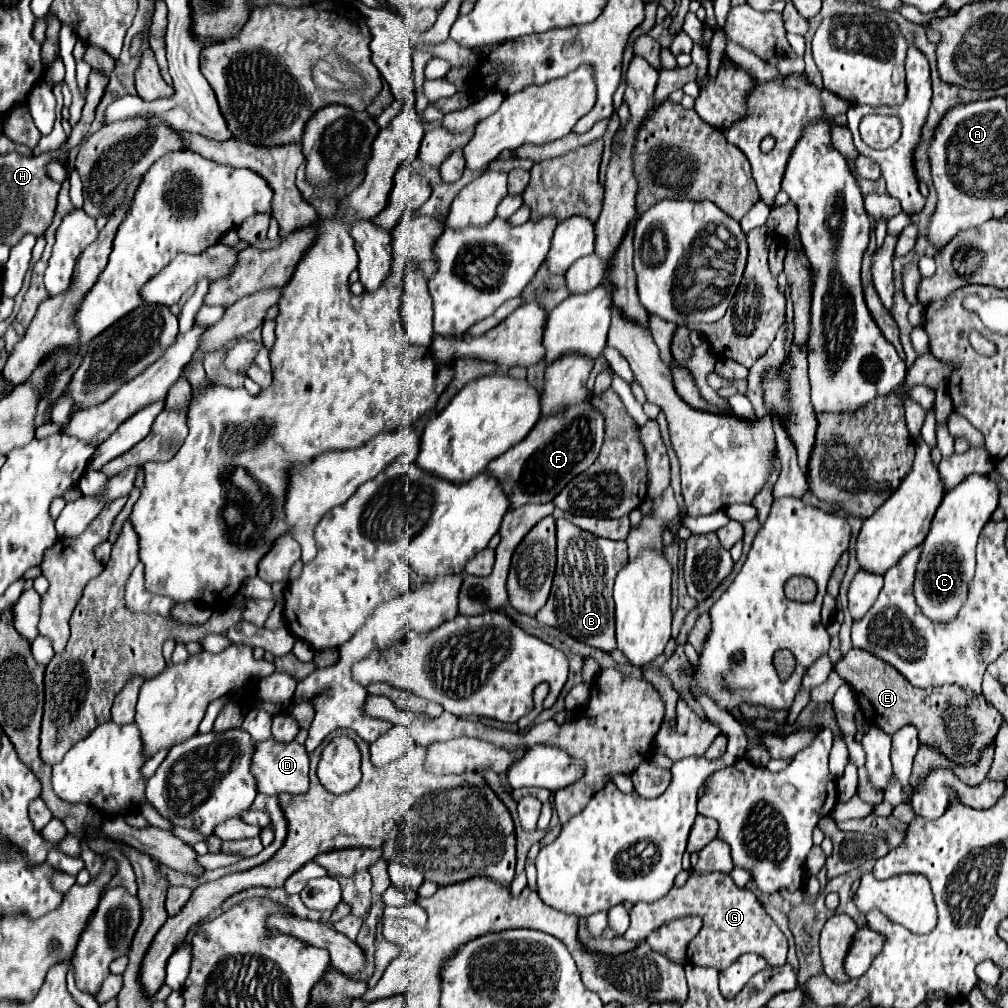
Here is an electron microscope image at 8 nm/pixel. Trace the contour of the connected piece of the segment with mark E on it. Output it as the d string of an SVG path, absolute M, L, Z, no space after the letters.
M852 648L840 658L834 670L856 692L860 710L868 724L878 724L888 734L892 734L892 728L914 724L918 728L920 742L940 748L956 762L976 762L980 750L992 742L1002 722L1000 712L984 696L976 696L958 686L916 688L900 672L896 672L896 668L890 668L890 664L878 660L866 650Z

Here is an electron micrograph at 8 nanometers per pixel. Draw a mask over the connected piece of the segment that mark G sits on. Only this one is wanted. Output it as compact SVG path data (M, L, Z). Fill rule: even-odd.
M722 872L690 874L688 882L682 888L674 886L662 900L656 900L654 904L634 904L634 908L630 910L630 926L624 938L640 944L660 926L684 916L702 918L700 932L688 944L688 962L694 966L726 970L736 958L748 952L762 956L772 966L782 966L786 962L788 942L780 928L774 924L774 920L768 916L754 894L750 894L746 888L738 888L732 878Z

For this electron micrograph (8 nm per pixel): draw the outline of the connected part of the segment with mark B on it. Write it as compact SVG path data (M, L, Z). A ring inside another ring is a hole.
M560 516L556 518L556 544L558 564L552 592L542 612L538 612L542 626L552 626L592 648L612 652L616 648L612 584L616 574L628 564L626 542L598 538Z

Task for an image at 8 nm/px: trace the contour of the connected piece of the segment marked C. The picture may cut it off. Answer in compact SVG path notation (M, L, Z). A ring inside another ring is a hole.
M970 474L966 480L962 480L956 488L948 490L942 498L942 504L938 506L938 512L932 518L930 532L922 542L922 554L916 566L916 576L914 576L914 598L918 608L922 610L924 616L928 616L934 622L950 622L954 616L958 616L960 608L964 606L968 598L968 584L974 578L974 568L976 568L976 542L990 520L992 512L998 506L998 486L982 474Z

